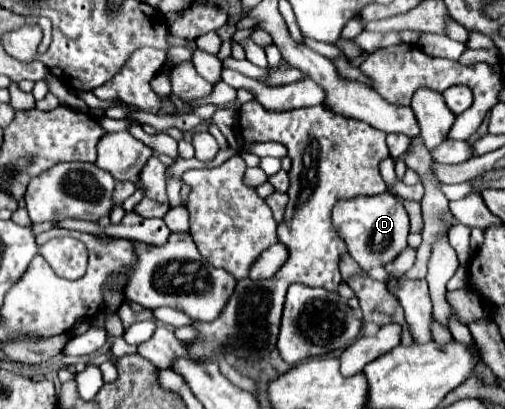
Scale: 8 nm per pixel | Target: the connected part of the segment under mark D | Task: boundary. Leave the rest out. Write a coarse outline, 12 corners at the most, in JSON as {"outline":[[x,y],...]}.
{"outline":[[390,192],[340,200],[332,212],[368,272],[405,249],[410,218]]}

